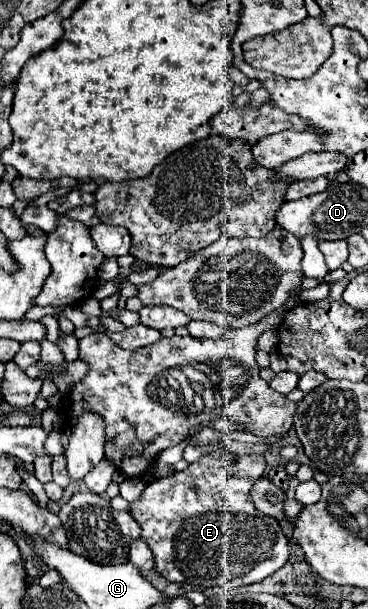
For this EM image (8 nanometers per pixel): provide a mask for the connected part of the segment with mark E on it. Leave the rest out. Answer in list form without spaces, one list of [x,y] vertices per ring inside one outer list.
[[[215,442],[215,450],[209,456],[203,456],[199,462],[193,462],[187,470],[177,472],[171,478],[161,478],[151,482],[145,488],[141,500],[131,504],[129,514],[141,526],[141,538],[153,550],[157,572],[169,580],[189,586],[219,586],[225,590],[241,588],[253,582],[261,582],[263,578],[277,572],[291,556],[289,540],[285,538],[279,522],[273,516],[259,512],[249,500],[249,492],[253,484],[265,472],[263,456],[239,456],[239,462],[233,464],[227,460],[227,448]]]

